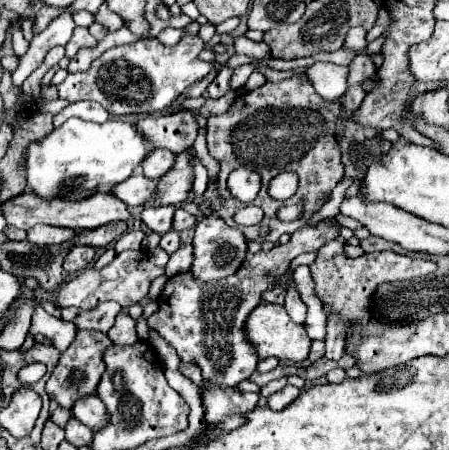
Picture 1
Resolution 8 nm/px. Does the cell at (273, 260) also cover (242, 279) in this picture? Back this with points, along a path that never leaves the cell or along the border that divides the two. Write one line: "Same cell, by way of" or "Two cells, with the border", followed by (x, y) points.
Same cell, by way of (255, 271)

